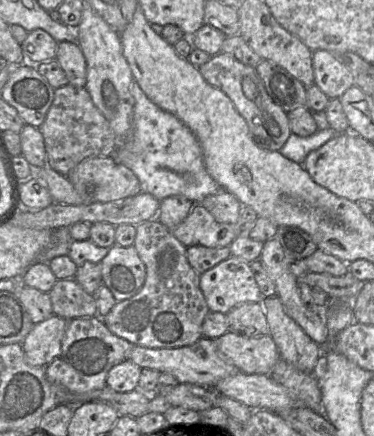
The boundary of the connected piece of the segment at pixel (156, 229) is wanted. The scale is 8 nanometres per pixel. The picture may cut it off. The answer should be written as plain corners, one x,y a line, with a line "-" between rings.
157,218
136,226
133,245
145,265
146,278
140,291
133,297
117,301
105,316
101,317
107,328
115,335
134,345
147,348
180,348
193,345
202,336
202,324
210,312
199,287
199,275
190,266
185,247

